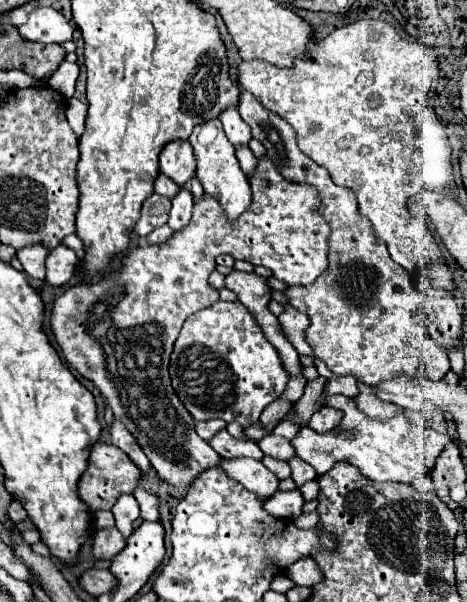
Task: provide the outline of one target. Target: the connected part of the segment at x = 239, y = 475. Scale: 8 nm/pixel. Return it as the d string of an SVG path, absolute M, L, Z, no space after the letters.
M249 457L225 459L221 461L221 469L227 473L227 477L239 481L245 489L257 493L263 499L273 497L273 493L277 491L279 485L277 475L257 459L249 459Z

